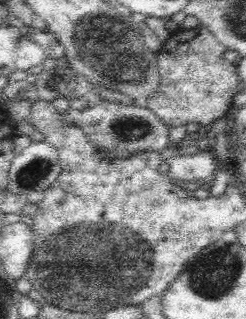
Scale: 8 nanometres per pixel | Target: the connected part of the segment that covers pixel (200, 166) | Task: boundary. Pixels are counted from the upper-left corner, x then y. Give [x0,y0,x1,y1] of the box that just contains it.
[167,150,218,183]

